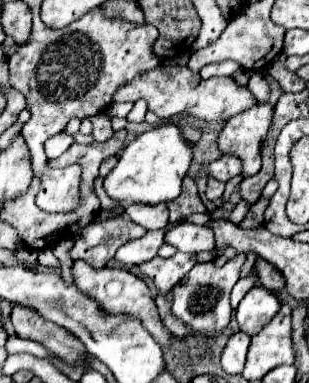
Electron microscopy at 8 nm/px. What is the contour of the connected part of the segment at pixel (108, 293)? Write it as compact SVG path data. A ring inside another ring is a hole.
M76 260L74 266L72 266L72 274L74 274L74 284L86 292L88 296L92 296L94 300L98 300L102 304L102 308L106 312L112 312L112 314L118 314L118 312L130 312L132 316L136 316L144 326L146 330L154 336L154 340L160 344L160 346L168 346L170 344L170 332L164 328L164 324L160 322L160 316L158 316L158 308L150 296L150 290L146 286L146 282L134 274L130 274L128 270L122 270L122 268L102 268L102 270L96 270L92 266L88 266L86 262L82 260Z

